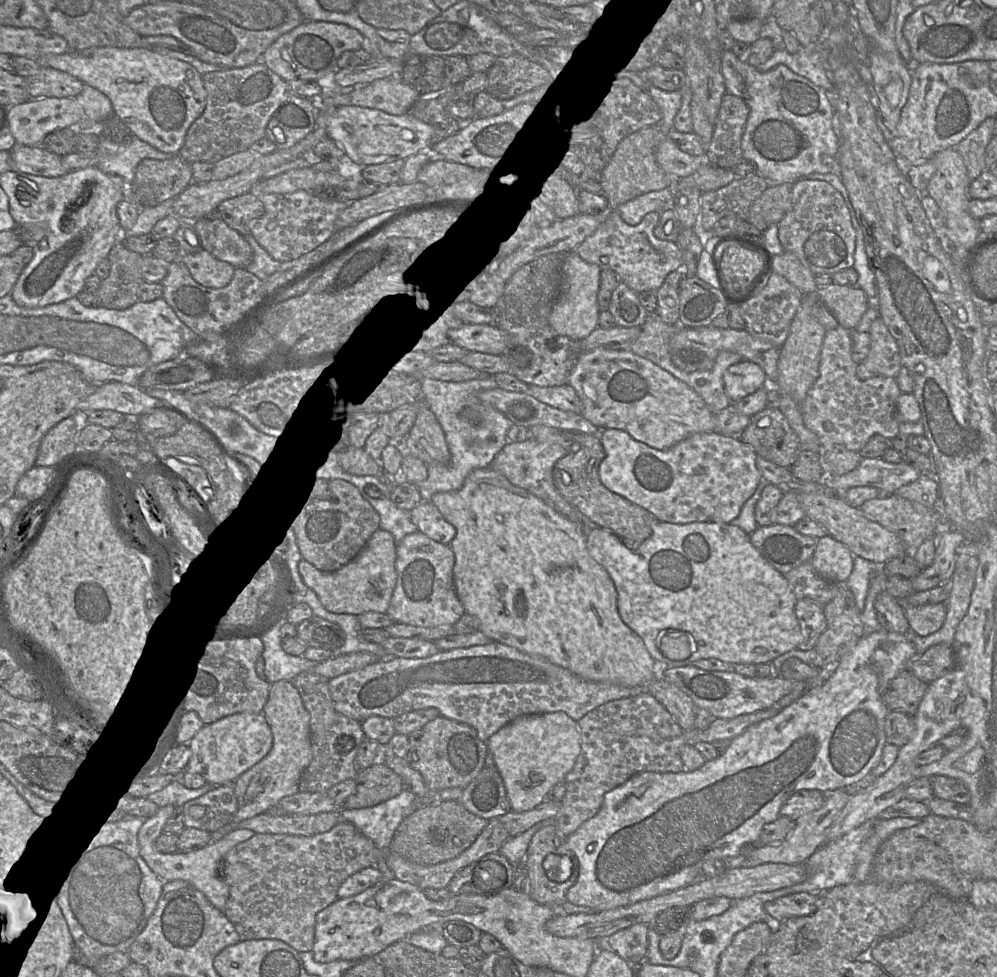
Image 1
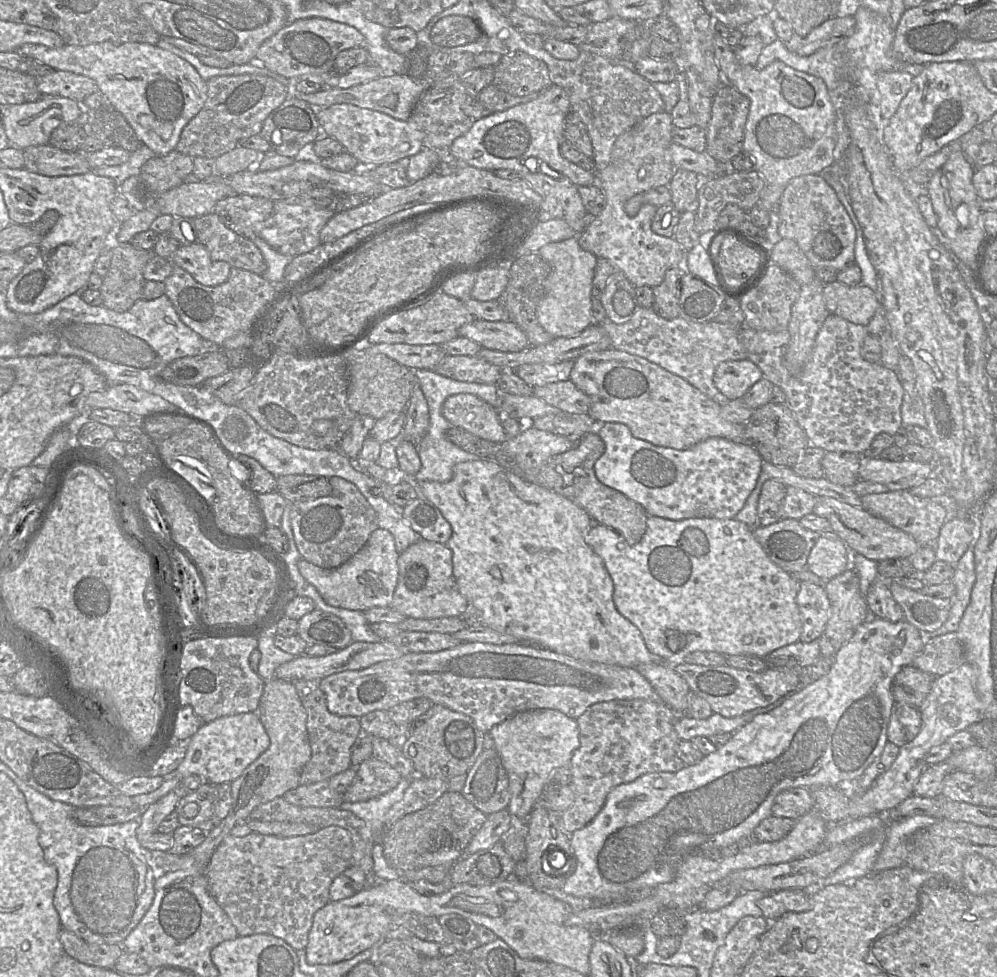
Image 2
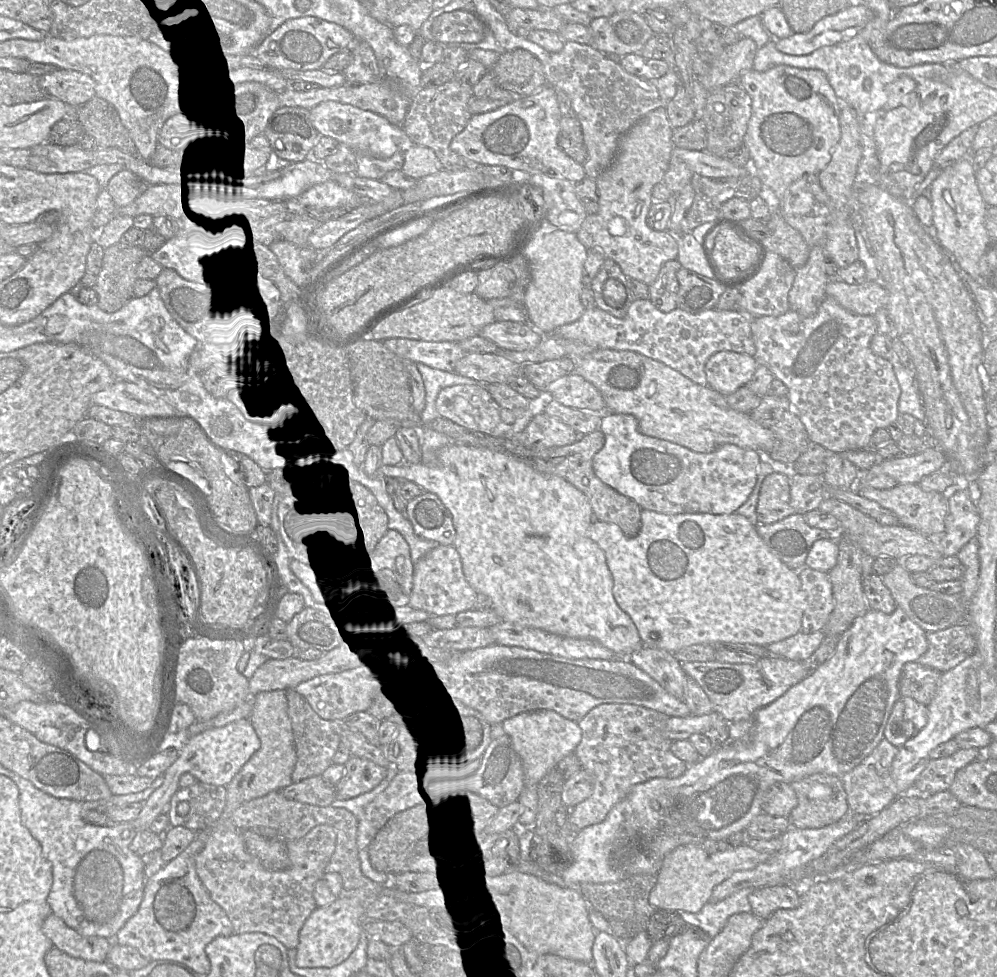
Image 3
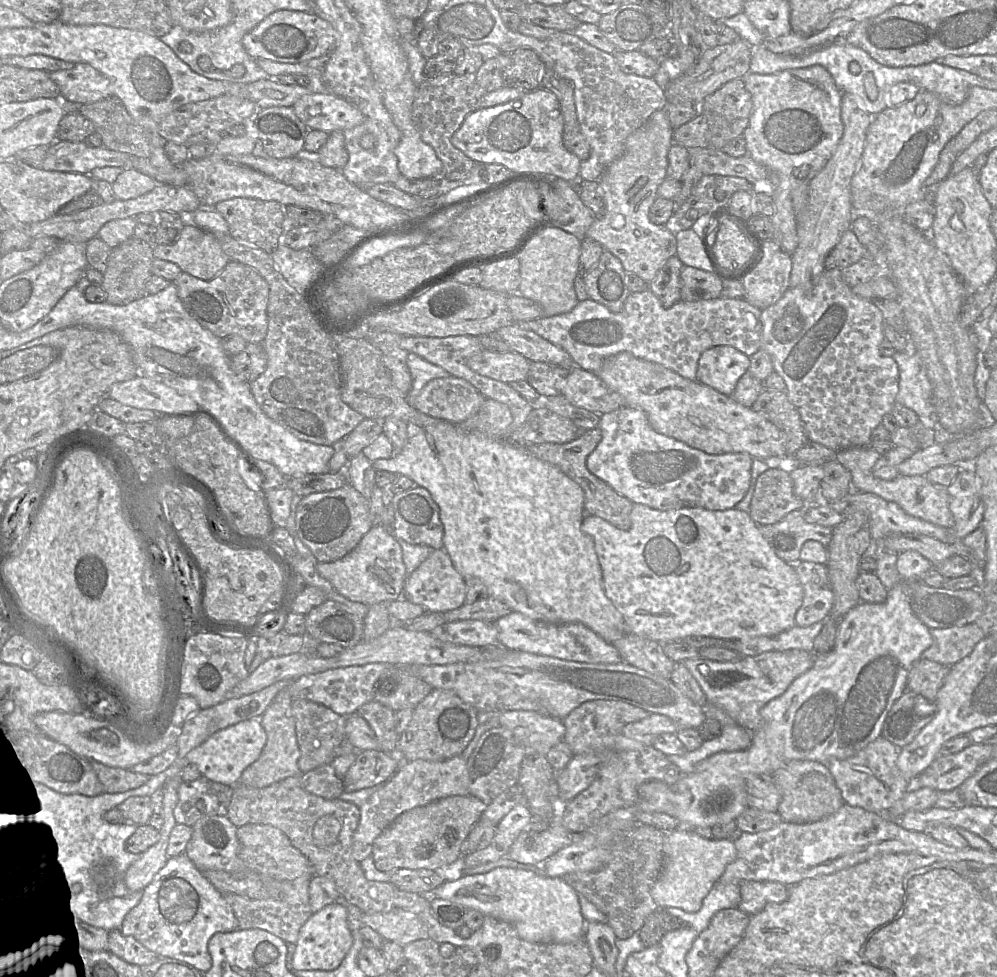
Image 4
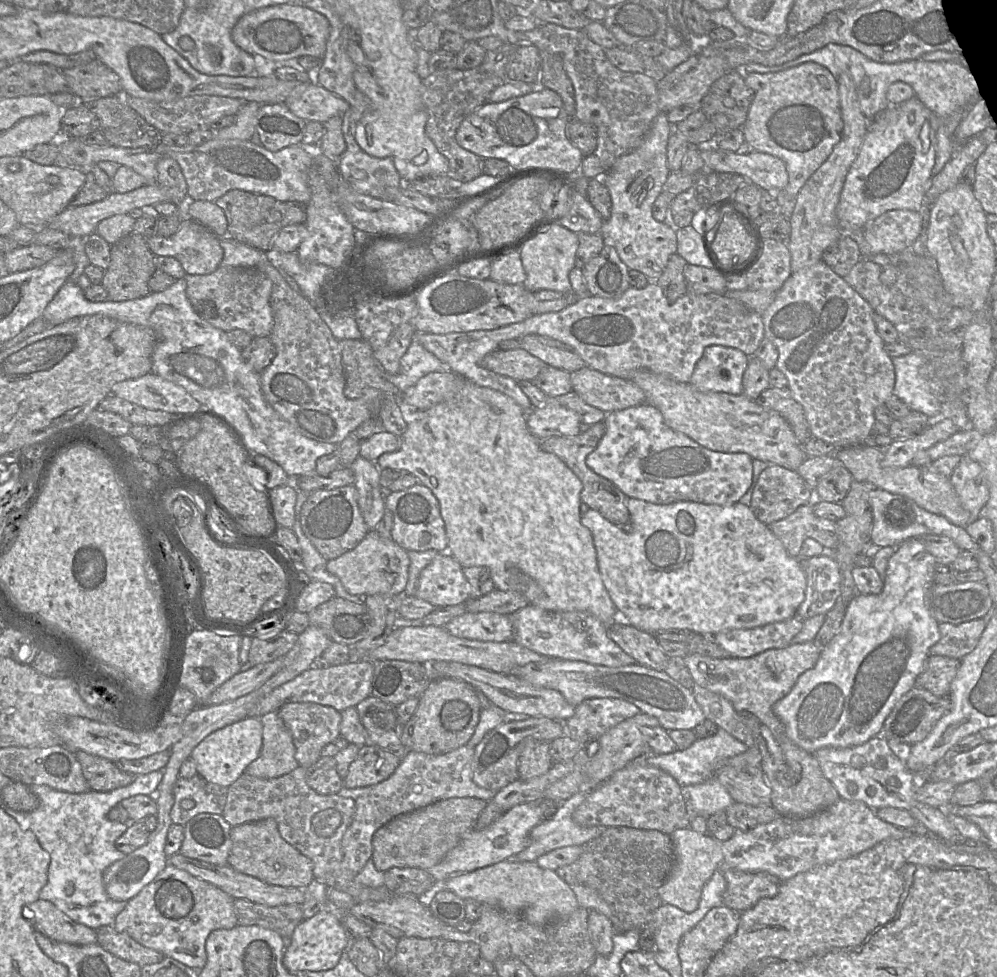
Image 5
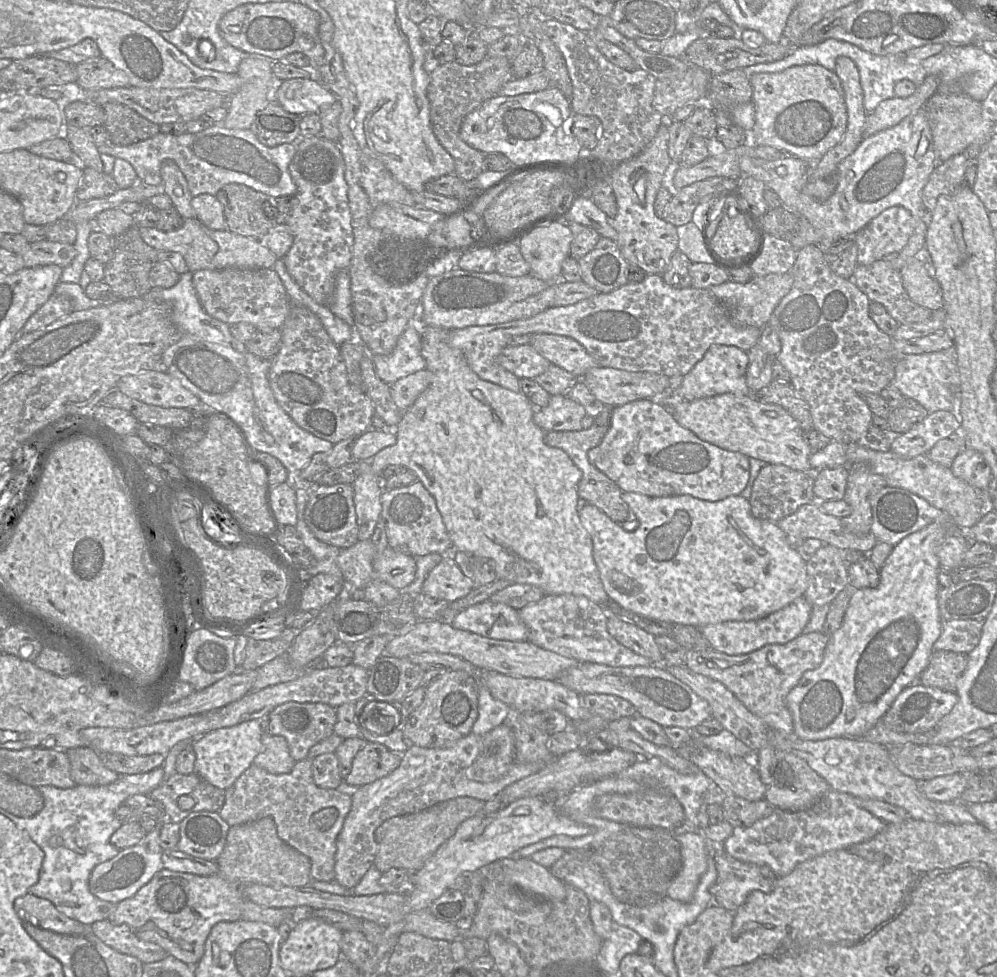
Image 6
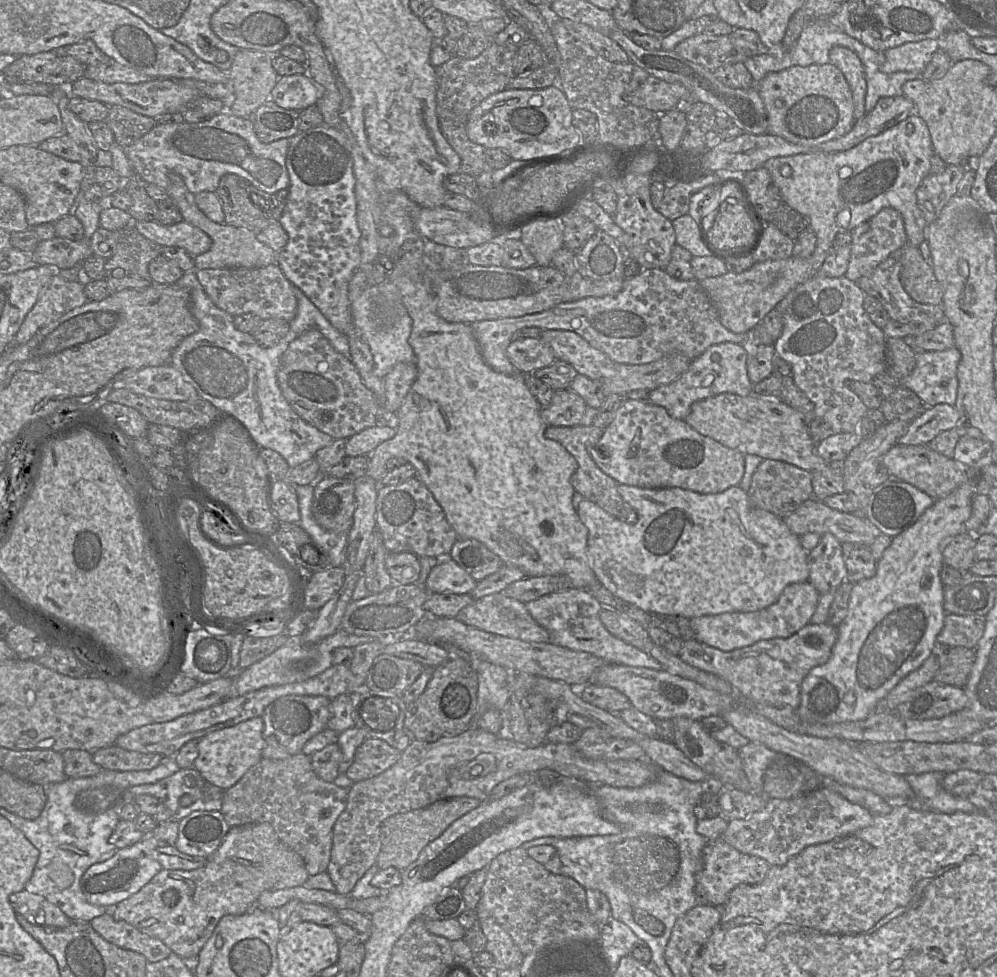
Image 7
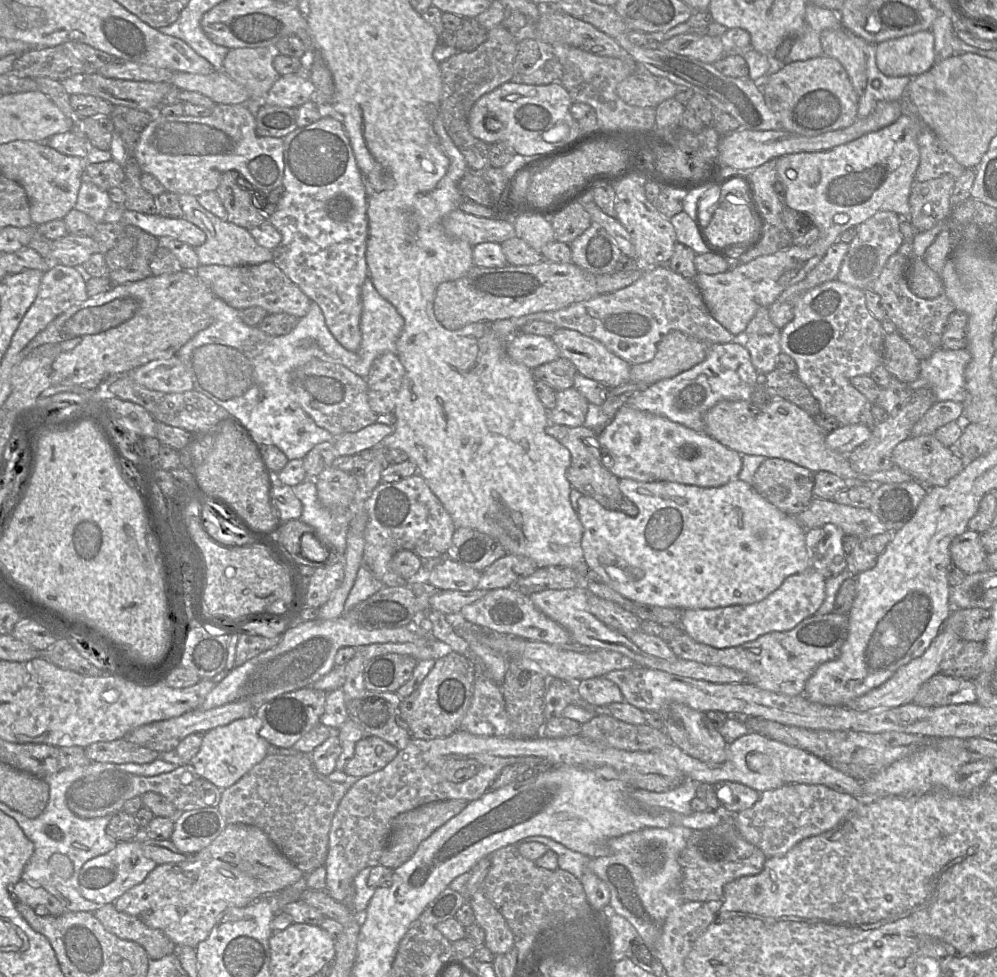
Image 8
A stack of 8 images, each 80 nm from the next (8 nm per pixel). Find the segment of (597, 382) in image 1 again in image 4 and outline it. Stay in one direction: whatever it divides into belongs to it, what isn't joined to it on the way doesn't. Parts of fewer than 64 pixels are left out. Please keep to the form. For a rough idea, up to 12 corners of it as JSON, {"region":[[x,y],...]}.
{"region":[[620,352],[596,374],[656,432],[708,454],[787,457],[764,414]]}

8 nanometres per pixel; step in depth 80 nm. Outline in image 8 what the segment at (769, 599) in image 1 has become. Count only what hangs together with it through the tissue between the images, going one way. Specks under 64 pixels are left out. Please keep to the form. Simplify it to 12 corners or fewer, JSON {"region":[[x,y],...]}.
{"region":[[737,478],[578,499],[584,562],[639,604],[759,602],[806,529]]}

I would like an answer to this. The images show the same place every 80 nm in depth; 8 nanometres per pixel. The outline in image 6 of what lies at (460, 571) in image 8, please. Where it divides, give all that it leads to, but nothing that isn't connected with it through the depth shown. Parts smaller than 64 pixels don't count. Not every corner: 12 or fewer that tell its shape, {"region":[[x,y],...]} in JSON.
{"region":[[452,555],[427,575],[422,593],[451,603],[473,582]]}

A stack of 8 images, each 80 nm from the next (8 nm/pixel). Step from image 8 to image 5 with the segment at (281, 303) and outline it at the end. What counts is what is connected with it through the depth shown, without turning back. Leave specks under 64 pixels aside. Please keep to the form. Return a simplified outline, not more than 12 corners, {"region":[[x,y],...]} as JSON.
{"region":[[220,265],[186,274],[187,297],[224,331],[269,337],[272,282]]}

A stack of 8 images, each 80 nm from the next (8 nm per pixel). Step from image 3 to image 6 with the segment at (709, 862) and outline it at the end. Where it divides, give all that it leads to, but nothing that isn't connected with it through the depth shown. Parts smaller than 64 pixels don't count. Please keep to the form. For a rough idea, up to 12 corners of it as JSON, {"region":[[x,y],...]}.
{"region":[[684,833],[682,866],[667,896],[690,902],[707,869],[710,843]]}

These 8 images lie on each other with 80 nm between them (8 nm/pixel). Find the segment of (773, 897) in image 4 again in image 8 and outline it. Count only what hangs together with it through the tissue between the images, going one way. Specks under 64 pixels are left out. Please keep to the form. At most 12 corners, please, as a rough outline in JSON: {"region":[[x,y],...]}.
{"region":[[734,815],[694,831],[680,856],[686,901],[715,905],[766,859]]}

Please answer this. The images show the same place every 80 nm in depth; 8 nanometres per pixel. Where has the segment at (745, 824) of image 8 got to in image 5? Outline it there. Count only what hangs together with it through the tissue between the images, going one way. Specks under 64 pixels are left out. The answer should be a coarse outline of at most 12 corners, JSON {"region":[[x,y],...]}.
{"region":[[838,799],[722,843],[722,868],[780,881],[917,829]]}

